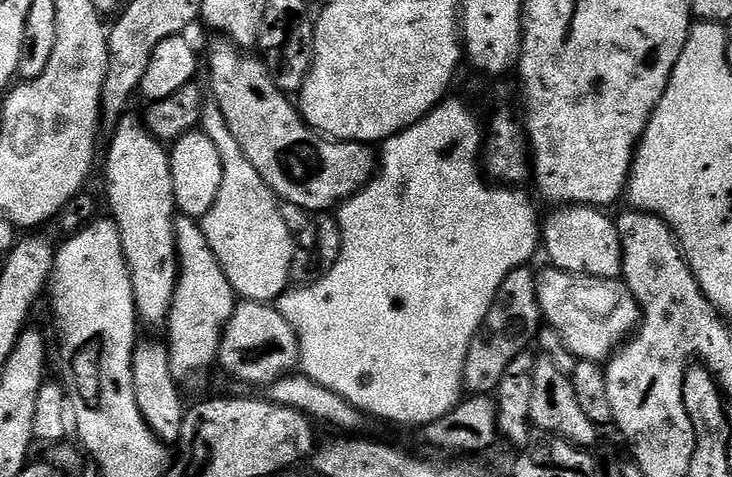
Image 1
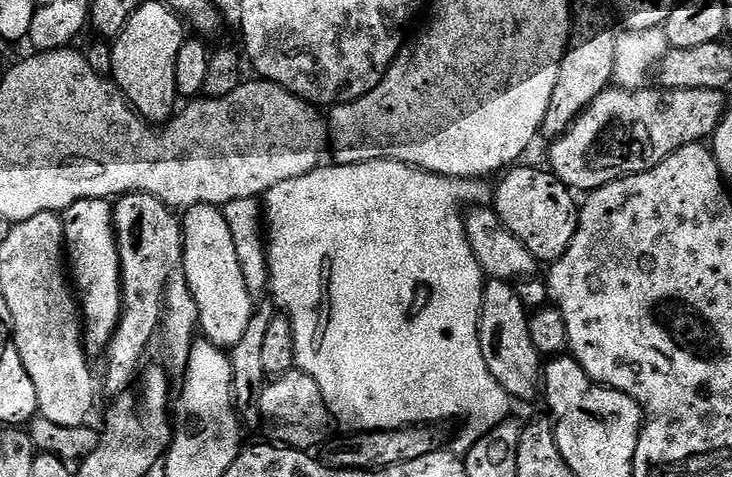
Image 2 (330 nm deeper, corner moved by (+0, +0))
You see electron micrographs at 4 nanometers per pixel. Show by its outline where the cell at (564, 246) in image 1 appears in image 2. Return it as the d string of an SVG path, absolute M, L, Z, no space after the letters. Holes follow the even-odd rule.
M509 167L499 177L500 185L494 188L494 207L498 218L510 230L510 234L514 234L514 238L518 238L518 242L522 242L522 246L526 246L530 250L530 254L536 256L537 261L551 262L562 258L562 254L566 254L566 250L574 238L580 221L578 200L575 200L577 197L574 195L573 189L568 188L558 177L553 176L551 171L545 170L543 167L541 167L542 169L520 167Z

